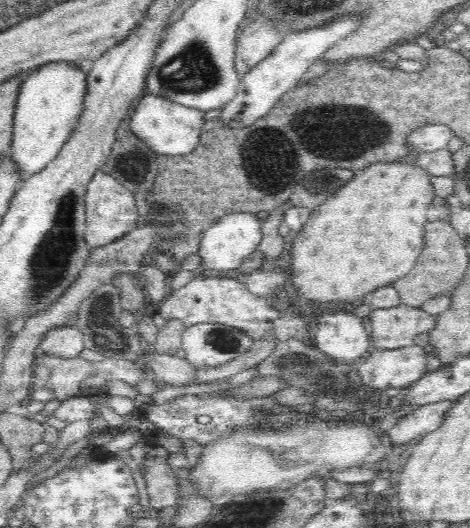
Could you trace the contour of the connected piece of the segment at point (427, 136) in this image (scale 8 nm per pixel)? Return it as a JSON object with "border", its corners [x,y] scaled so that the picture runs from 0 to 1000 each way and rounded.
{"border":[[[915,233],[900,237],[866,259],[866,269],[877,275],[885,290],[906,290],[906,286],[932,286],[945,282],[957,271],[966,250],[945,233]]]}

